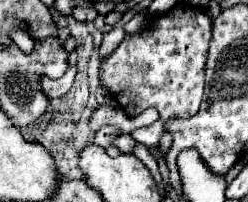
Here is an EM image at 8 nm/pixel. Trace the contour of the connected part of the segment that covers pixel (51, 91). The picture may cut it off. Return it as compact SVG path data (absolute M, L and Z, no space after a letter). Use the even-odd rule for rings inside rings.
M71 65L71 67L67 69L67 73L65 73L61 79L41 77L41 89L43 89L45 97L49 97L49 99L57 99L57 97L63 97L63 95L71 89L73 79L75 79L75 65Z

